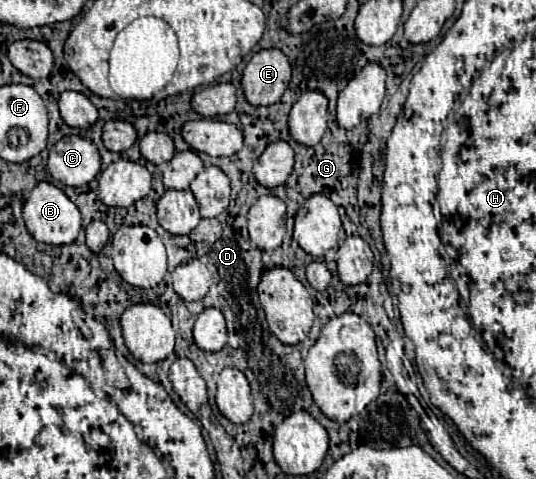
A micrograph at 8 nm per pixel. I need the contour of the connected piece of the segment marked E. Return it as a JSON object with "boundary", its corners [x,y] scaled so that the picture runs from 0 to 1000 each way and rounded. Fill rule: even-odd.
{"boundary":[[[483,104],[453,146],[453,200],[472,221],[506,221],[524,209],[543,167],[543,138],[524,104]]]}

